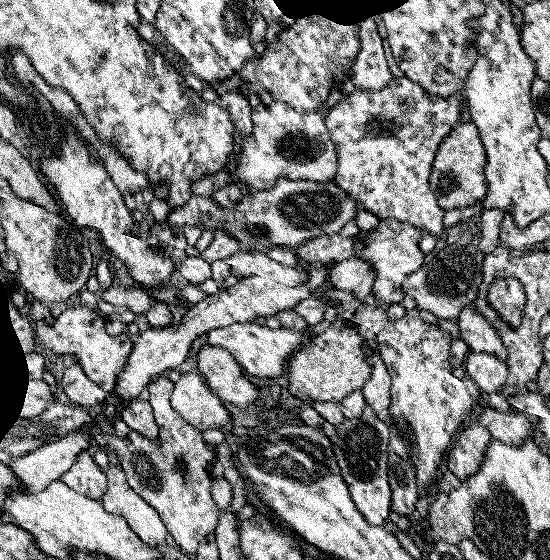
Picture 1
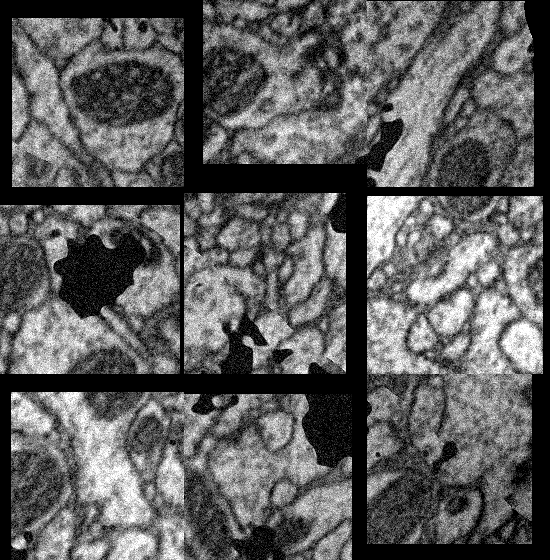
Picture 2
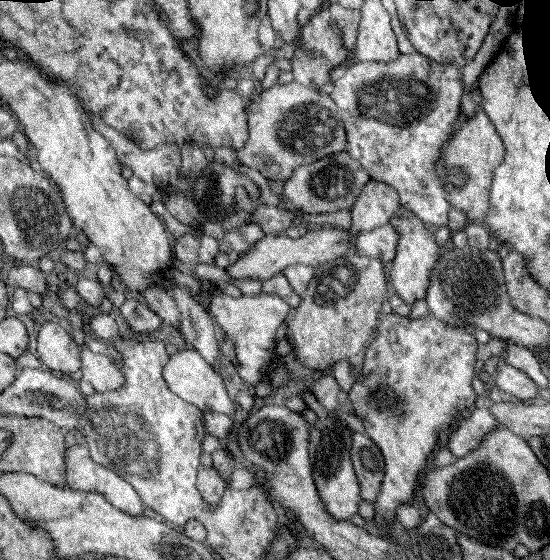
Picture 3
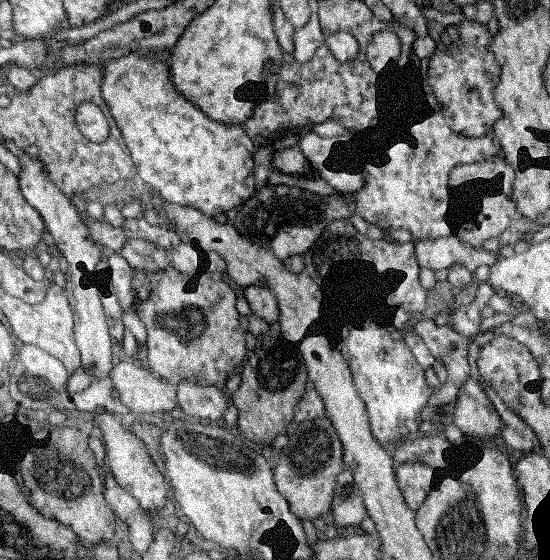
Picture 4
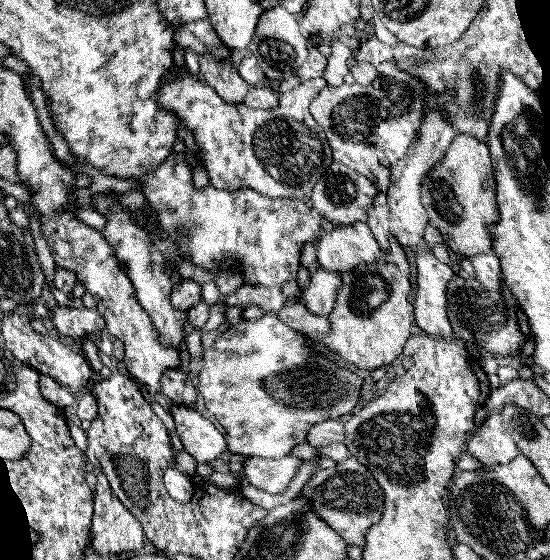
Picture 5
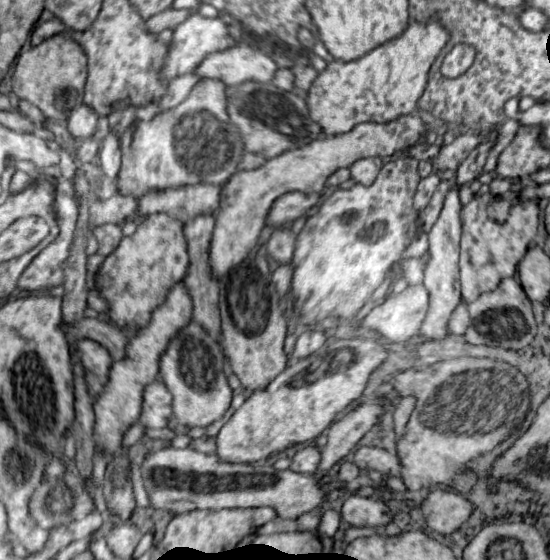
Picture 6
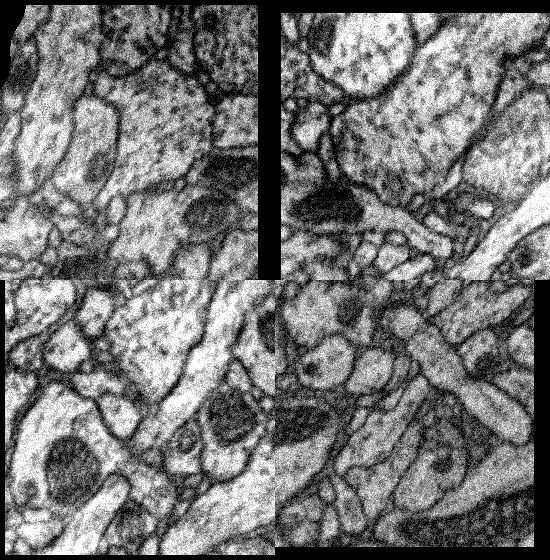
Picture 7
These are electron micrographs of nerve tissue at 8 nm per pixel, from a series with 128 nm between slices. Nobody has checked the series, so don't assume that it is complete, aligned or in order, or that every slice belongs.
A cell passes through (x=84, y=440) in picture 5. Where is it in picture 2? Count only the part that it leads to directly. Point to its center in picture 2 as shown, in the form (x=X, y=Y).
(x=450, y=353)

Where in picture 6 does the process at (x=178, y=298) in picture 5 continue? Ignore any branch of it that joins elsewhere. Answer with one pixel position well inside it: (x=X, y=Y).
(x=364, y=171)

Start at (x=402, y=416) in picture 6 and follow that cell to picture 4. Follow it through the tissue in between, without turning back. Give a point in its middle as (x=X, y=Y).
(x=96, y=446)

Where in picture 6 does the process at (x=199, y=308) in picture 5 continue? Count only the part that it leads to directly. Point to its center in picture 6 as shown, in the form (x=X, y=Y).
(x=337, y=178)

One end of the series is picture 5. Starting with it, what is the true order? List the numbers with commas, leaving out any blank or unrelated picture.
5, 2, 3, 1, 7, 4, 6

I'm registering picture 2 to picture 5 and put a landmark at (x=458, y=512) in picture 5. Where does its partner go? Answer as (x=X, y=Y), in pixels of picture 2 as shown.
(x=53, y=490)

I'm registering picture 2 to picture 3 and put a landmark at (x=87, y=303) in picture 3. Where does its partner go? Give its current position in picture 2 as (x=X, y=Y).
(x=421, y=272)

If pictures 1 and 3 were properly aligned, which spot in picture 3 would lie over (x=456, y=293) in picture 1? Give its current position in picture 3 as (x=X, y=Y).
(x=473, y=294)

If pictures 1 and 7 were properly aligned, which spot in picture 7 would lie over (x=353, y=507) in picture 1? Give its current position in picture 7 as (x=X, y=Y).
(x=240, y=482)

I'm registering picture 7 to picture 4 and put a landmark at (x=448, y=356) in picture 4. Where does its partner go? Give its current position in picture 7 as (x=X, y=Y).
(x=111, y=290)

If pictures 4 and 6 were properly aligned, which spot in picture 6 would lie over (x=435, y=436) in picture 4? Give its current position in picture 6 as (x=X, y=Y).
(x=70, y=308)

